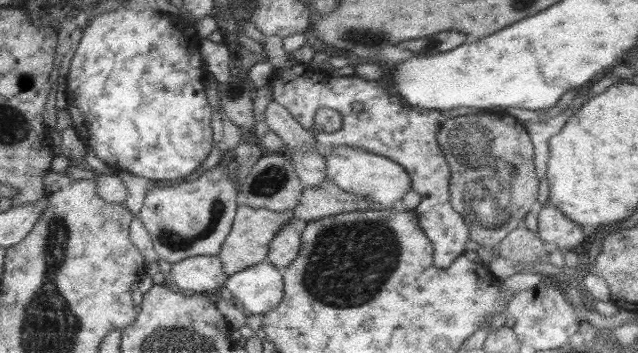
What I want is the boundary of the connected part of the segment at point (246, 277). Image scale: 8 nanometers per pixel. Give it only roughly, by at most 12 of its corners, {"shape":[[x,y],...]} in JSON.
{"shape":[[267,260],[231,274],[225,287],[258,315],[284,296],[282,271]]}

